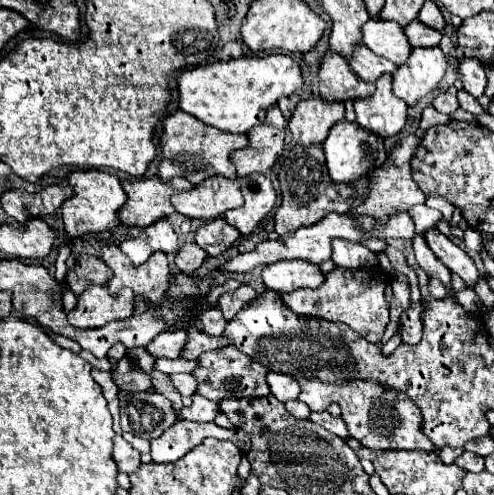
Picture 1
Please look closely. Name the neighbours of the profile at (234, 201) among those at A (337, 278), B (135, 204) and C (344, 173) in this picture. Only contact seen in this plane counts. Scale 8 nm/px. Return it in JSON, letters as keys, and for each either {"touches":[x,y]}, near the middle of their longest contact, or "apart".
{"A":"apart","B":{"touches":[174,193]},"C":"apart"}

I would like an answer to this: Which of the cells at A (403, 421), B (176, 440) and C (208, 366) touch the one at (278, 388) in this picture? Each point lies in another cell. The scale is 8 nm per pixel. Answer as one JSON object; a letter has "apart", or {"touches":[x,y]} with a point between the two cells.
{"A":{"touches":[299,386]},"B":"apart","C":{"touches":[267,382]}}

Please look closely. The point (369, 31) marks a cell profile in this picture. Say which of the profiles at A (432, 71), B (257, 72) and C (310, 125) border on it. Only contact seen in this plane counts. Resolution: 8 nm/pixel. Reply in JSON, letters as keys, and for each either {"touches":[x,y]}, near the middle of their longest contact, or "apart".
{"A":{"touches":[407,58]},"B":"apart","C":"apart"}

